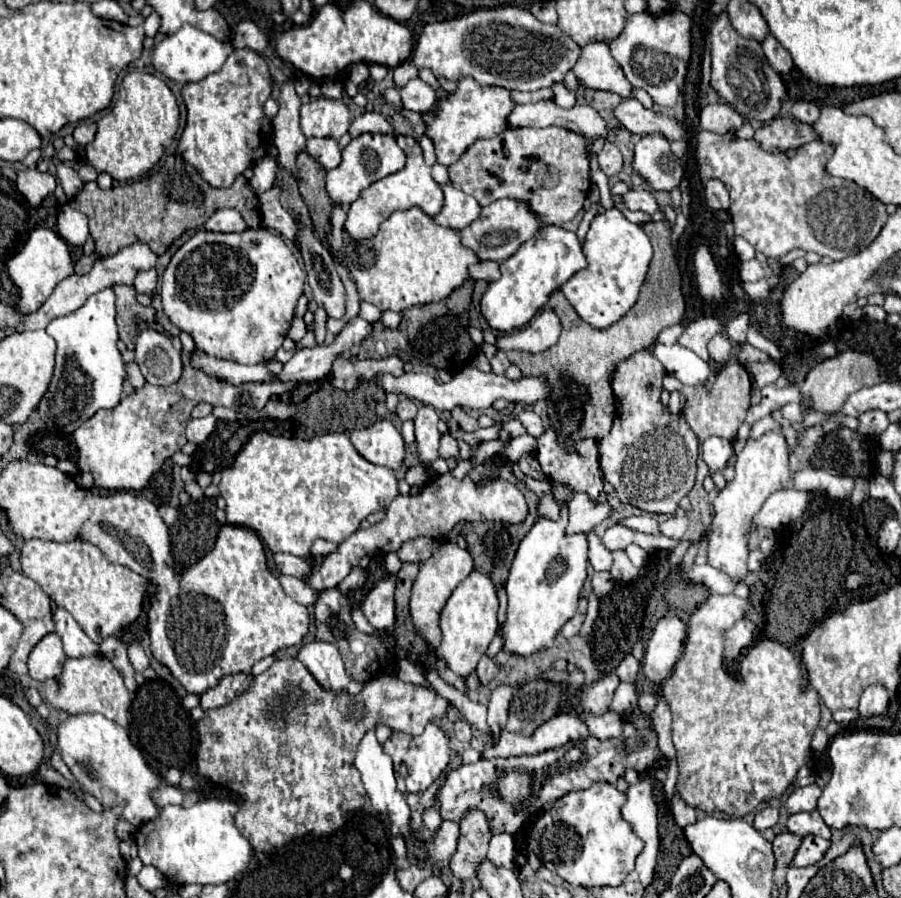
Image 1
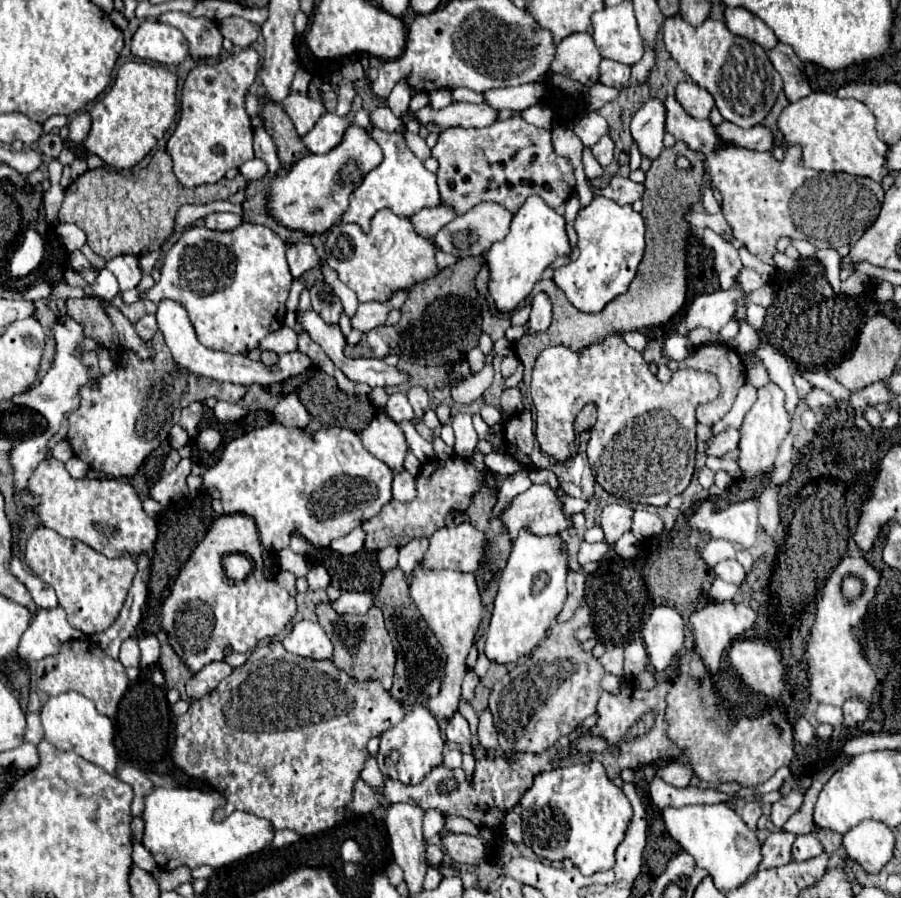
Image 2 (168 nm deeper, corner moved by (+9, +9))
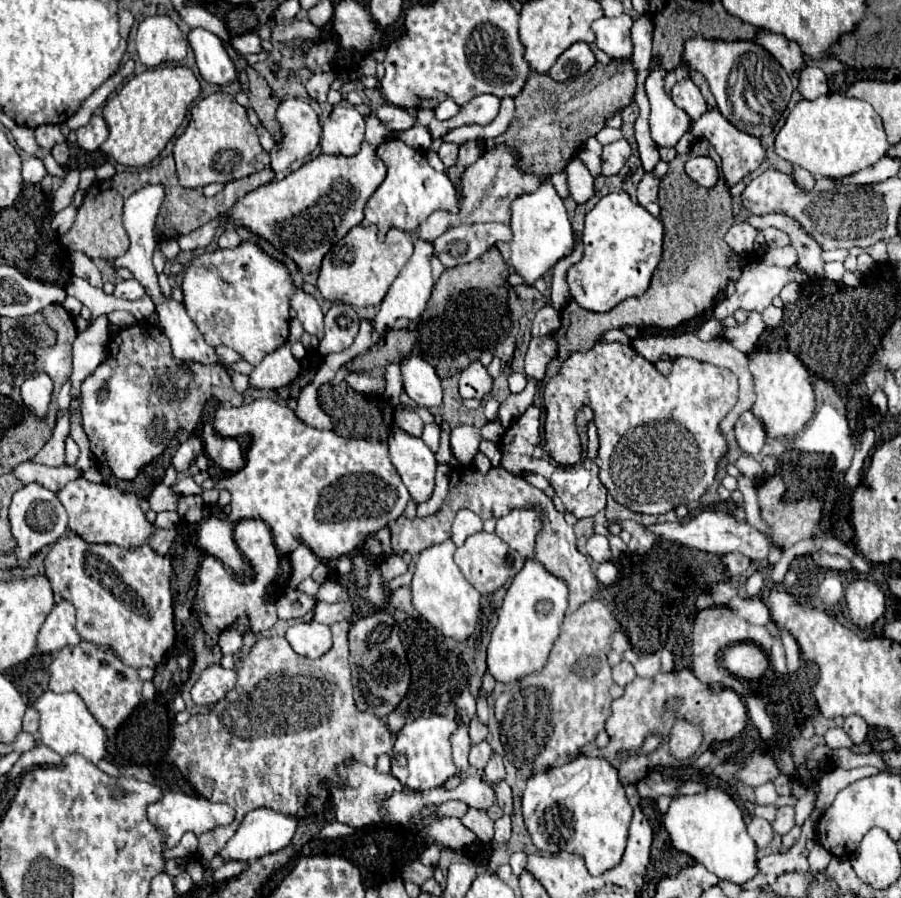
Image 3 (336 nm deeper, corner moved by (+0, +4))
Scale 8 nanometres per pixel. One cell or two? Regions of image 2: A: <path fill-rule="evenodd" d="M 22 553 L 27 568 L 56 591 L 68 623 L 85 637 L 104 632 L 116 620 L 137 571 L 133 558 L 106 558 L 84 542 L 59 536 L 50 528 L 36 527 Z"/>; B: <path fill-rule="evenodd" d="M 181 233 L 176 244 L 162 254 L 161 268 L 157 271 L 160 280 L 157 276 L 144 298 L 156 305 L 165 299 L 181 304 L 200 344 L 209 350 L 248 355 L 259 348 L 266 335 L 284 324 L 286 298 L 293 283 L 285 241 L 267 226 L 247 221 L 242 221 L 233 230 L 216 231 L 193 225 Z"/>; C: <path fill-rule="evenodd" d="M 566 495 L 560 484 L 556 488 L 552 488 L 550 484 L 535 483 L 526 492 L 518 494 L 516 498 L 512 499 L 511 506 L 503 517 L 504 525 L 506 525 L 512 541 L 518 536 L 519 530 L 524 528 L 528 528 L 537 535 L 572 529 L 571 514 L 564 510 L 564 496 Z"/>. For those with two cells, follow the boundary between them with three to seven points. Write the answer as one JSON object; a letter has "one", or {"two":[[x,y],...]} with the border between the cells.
{"A":"one","B":"one","C":"one"}

